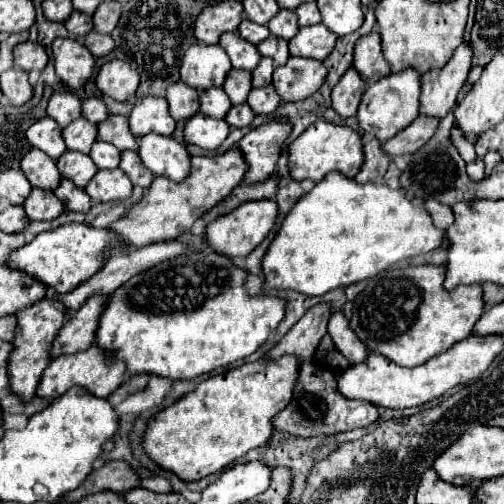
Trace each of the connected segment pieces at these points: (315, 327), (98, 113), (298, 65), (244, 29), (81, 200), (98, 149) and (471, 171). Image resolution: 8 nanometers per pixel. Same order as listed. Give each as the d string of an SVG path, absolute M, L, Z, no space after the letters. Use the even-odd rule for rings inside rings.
M318 303L308 309L308 313L280 339L280 343L268 353L270 359L278 359L286 353L298 355L300 361L310 357L320 339L326 335L326 323L330 321L332 307L328 303Z
M88 97L82 101L82 117L88 119L90 123L98 125L100 121L104 121L108 117L106 113L106 105L100 97Z
M290 57L286 65L274 69L274 89L282 101L302 101L316 93L326 77L326 67L316 59Z
M242 21L240 27L238 27L238 33L242 39L250 41L252 45L258 45L262 39L270 37L270 31L266 25L258 25L258 23L252 23L252 21ZM252 35L266 35L266 37L252 37Z
M62 179L62 183L58 185L58 189L54 191L54 195L64 203L64 207L68 211L80 211L80 213L88 213L92 207L90 197L86 195L84 189L78 189L70 179Z
M104 141L94 143L90 157L98 169L116 169L120 163L120 151L114 145L104 143Z
M476 159L476 163L470 163L466 167L466 173L470 175L470 179L474 179L474 183L478 183L484 177L484 161Z

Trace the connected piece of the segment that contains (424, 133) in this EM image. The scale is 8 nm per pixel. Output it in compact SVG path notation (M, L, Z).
M418 115L406 131L400 131L394 135L394 139L388 139L384 143L384 151L390 157L404 155L404 153L414 153L420 147L424 147L430 141L430 135L434 135L440 119L430 119L430 115Z

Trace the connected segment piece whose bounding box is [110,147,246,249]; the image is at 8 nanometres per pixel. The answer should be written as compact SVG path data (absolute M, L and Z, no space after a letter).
M232 147L218 157L192 157L190 175L182 183L156 177L146 189L142 201L132 207L130 215L112 223L110 229L114 229L122 237L126 249L138 249L148 243L176 239L178 235L190 231L196 219L200 219L216 203L226 199L232 189L242 183L242 175L246 175L246 159L242 159L242 151L238 151L238 147Z

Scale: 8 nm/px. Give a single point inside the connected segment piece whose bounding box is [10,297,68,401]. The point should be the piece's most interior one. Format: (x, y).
(38, 325)

